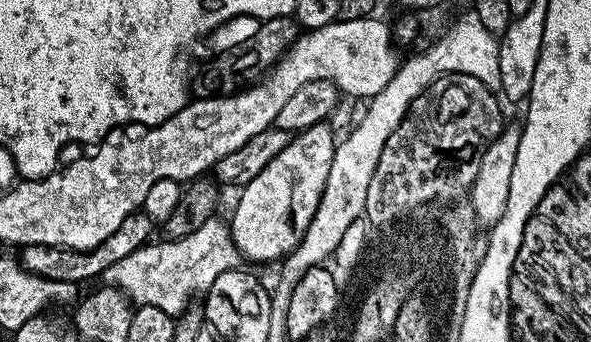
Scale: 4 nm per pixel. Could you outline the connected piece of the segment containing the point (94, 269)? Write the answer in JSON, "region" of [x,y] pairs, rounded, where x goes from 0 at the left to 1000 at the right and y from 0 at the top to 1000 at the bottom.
{"region":[[[245,617],[220,623],[217,640],[210,640],[210,652],[203,652],[203,664],[196,664],[196,675],[190,675],[190,687],[183,687],[183,699],[176,699],[176,711],[169,711],[161,728],[103,728],[86,716],[46,716],[36,731],[34,772],[44,795],[78,810],[85,822],[124,827],[146,822],[151,810],[166,816],[183,781],[203,769],[203,757],[223,746],[223,734],[249,713],[255,702],[254,667],[257,649]]]}

